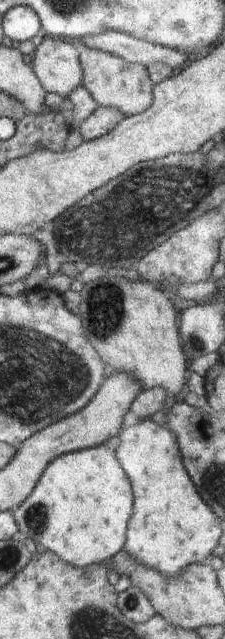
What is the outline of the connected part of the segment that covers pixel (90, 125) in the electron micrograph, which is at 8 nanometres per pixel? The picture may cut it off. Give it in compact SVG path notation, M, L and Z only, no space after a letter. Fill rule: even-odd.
M99 106L81 122L77 130L82 134L84 141L96 140L101 136L106 136L110 130L114 130L122 120L126 120L126 114L122 114L120 110Z

